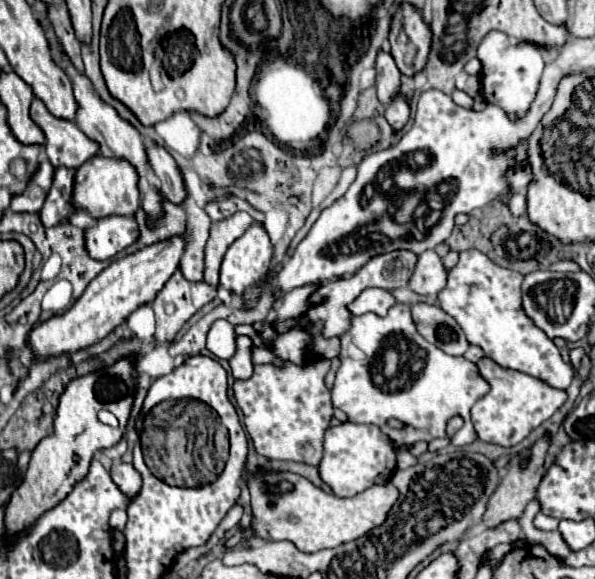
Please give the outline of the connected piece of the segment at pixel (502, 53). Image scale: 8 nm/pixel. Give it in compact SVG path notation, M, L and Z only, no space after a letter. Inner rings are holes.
M492 30L482 38L476 58L482 62L480 76L482 76L482 94L486 96L486 102L504 108L512 116L524 116L528 112L528 106L532 104L532 98L536 96L536 88L544 70L540 48L530 42L514 44L508 40L504 32Z

